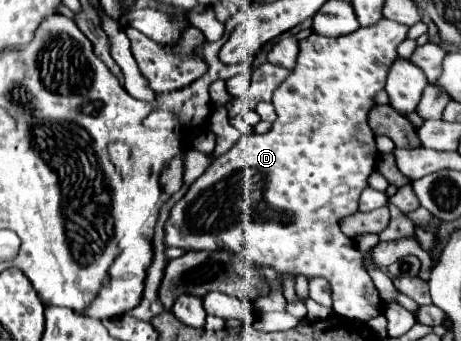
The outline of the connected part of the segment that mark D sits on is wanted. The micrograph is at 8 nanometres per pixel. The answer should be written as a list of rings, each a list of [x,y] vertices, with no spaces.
[[[381,18],[381,22],[359,28],[347,36],[321,38],[311,34],[301,40],[295,70],[273,94],[277,120],[271,132],[243,136],[229,152],[217,156],[213,164],[191,184],[165,224],[165,244],[187,250],[229,250],[259,266],[273,266],[279,274],[325,276],[333,288],[333,310],[345,318],[369,322],[383,314],[383,300],[361,264],[355,240],[339,230],[339,222],[359,208],[359,196],[375,170],[377,146],[367,124],[375,94],[385,88],[397,46],[407,38],[407,26]]]

